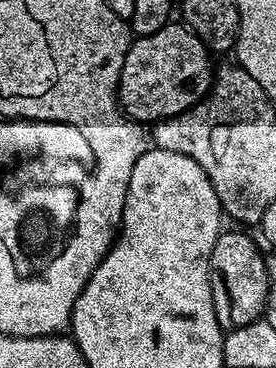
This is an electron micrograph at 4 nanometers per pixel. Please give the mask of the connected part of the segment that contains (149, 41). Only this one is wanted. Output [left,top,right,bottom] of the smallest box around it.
[117,23,213,123]

